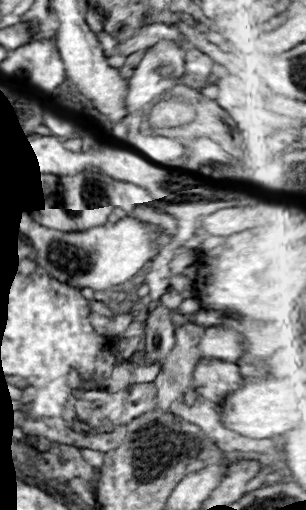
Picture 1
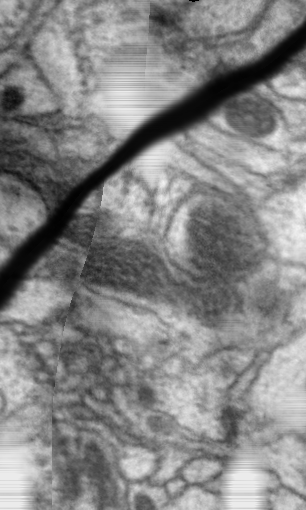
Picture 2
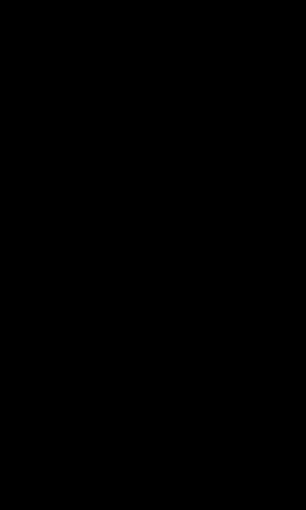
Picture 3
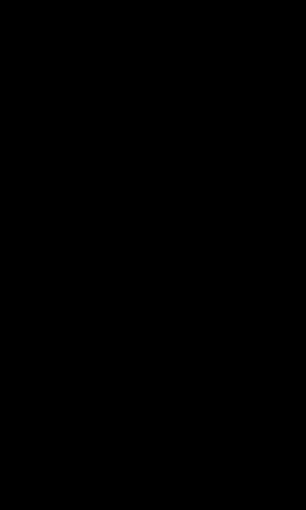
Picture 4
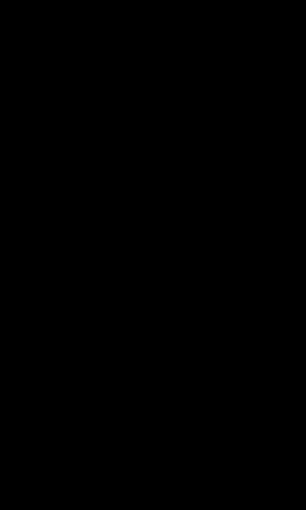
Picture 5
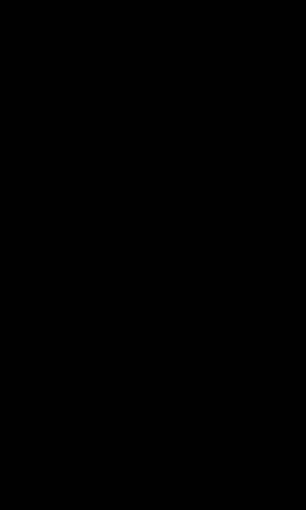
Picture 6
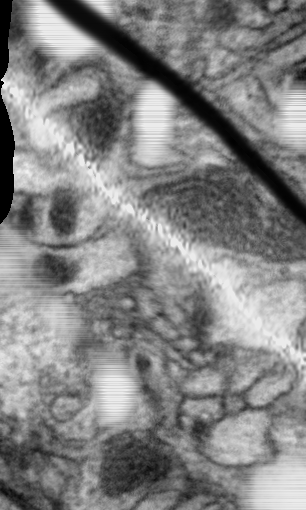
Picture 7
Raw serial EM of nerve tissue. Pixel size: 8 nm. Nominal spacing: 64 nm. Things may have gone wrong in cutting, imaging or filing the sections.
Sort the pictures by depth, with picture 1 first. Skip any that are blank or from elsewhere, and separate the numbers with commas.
1, 7, 2

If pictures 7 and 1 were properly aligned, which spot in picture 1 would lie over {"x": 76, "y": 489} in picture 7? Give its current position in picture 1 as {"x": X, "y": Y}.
{"x": 113, "y": 481}

